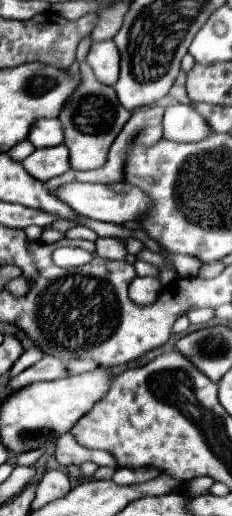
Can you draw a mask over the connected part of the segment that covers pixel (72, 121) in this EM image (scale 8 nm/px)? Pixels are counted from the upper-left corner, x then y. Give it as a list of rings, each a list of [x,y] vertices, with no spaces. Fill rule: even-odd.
[[[86,36],[83,38],[76,51],[76,59],[81,63],[81,83],[75,91],[75,95],[71,95],[71,99],[65,103],[59,121],[63,123],[65,129],[65,145],[69,147],[71,153],[71,167],[73,169],[95,169],[91,165],[99,165],[103,167],[107,161],[107,153],[111,143],[115,141],[115,137],[119,135],[119,131],[123,129],[123,125],[129,121],[127,109],[119,103],[115,89],[107,87],[103,83],[99,83],[93,75],[93,71],[87,67],[86,56],[91,47],[91,37]]]

